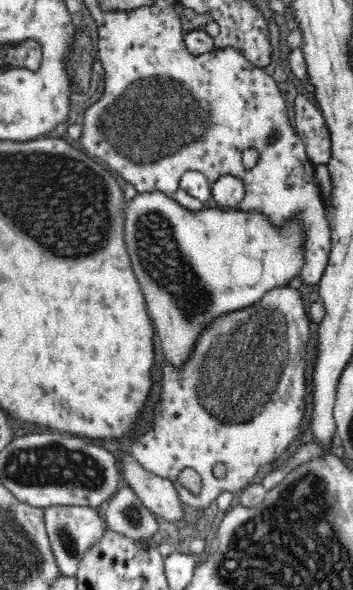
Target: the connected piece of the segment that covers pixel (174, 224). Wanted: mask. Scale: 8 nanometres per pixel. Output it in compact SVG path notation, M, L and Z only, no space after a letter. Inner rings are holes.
M152 191L137 193L134 198L126 204L126 220L124 220L124 222L126 222L126 232L124 232L126 248L128 248L128 252L130 252L130 256L132 256L132 268L134 268L134 272L136 272L138 282L140 282L140 288L142 288L142 292L144 292L149 317L151 320L154 320L156 333L162 343L162 352L166 360L171 366L177 368L179 372L184 368L184 364L188 362L190 354L194 352L198 334L202 332L204 326L208 326L208 324L210 324L216 316L220 316L220 314L246 308L258 302L269 290L285 286L290 280L299 275L302 265L304 264L303 246L305 245L305 228L303 228L303 222L299 222L297 218L290 218L290 220L284 222L282 226L273 226L261 212L256 212L255 210L244 212L238 209L224 210L211 206L202 211L194 212L181 207L173 197L169 197L164 194L164 192ZM154 272L158 272L158 280L152 278Z

